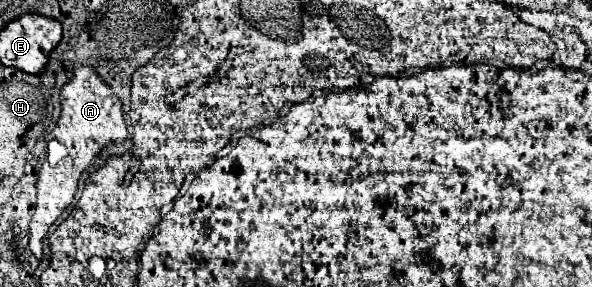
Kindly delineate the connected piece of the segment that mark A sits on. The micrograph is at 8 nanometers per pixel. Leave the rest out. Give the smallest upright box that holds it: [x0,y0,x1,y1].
[30,67,128,261]

